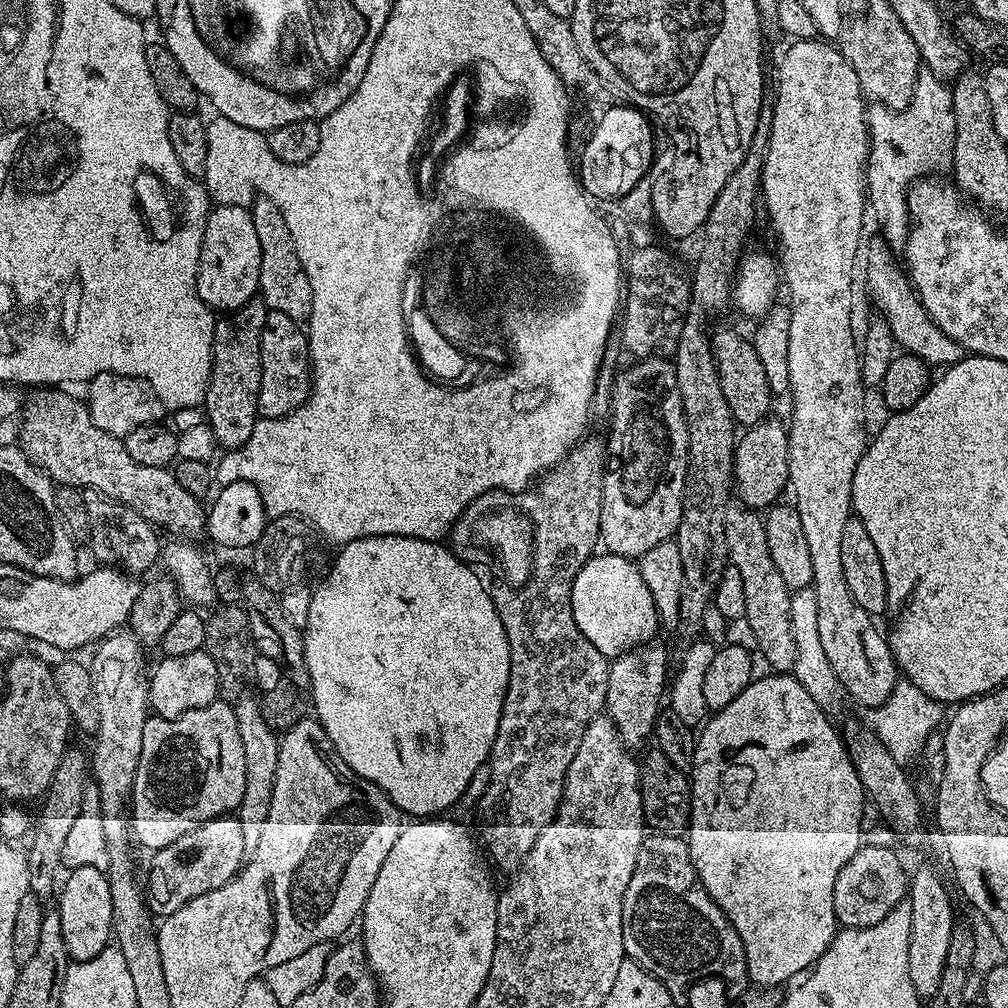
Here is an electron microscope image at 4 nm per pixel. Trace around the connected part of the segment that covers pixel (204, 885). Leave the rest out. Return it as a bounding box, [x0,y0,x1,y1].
[146,814,246,918]

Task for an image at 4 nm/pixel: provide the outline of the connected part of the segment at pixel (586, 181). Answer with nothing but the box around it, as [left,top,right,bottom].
[578,105,655,201]

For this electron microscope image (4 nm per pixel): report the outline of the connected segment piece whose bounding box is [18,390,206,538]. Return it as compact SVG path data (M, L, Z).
M48 390L45 396L36 396L25 403L22 408L22 427L20 430L19 447L33 464L39 466L53 482L65 488L78 488L99 492L110 500L125 504L142 518L146 518L157 529L169 528L176 538L203 537L206 532L206 508L194 494L185 490L176 481L175 471L171 467L142 466L126 454L123 439L106 434L98 426L94 426L94 418L90 418L90 410L83 399L71 396L68 390Z

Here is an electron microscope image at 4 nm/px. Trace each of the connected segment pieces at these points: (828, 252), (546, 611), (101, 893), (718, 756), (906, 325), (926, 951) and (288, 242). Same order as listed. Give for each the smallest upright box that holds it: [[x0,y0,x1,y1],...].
[[760,38,898,710],[450,435,610,870],[58,866,113,961],[686,675,866,990],[868,246,966,366],[907,868,958,998],[250,198,312,322]]

